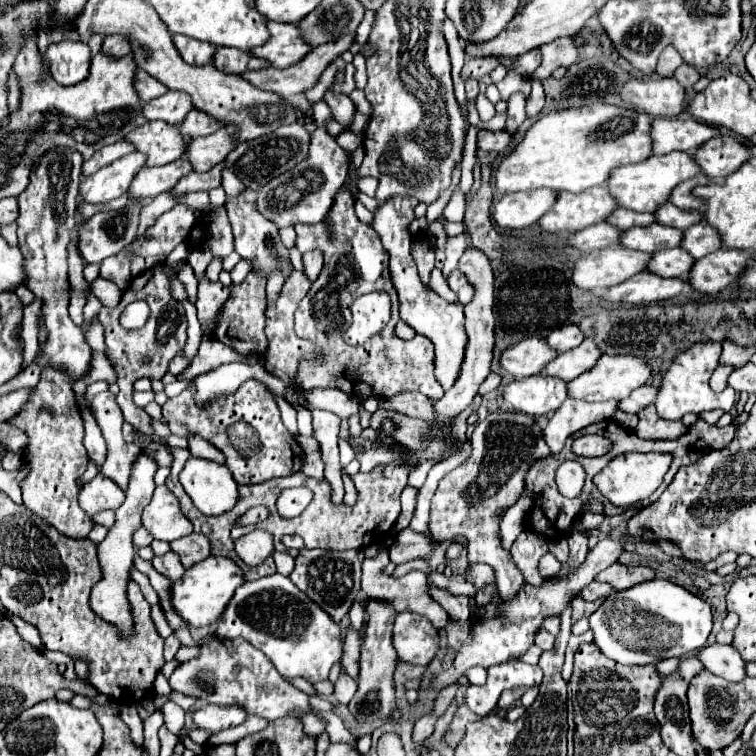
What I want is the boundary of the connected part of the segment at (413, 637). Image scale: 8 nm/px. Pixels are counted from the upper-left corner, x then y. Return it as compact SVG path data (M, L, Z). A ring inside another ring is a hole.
M405 611L395 619L393 647L401 663L427 665L439 649L439 633L427 617Z

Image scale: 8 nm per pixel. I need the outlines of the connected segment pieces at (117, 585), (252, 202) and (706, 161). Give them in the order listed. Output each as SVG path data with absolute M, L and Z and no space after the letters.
M139 455L139 459L133 465L131 479L129 479L129 489L123 505L117 509L117 521L109 529L107 537L97 545L97 555L99 555L99 567L101 567L101 579L99 583L93 585L91 589L91 609L107 623L115 625L121 637L129 637L133 631L133 617L131 617L131 605L127 599L127 583L131 581L131 569L133 569L133 533L141 527L141 511L149 505L153 497L153 475L157 471L157 463L147 457Z
M243 189L237 197L225 199L225 209L233 227L235 251L243 259L251 259L255 263L255 269L263 269L265 273L271 273L275 267L283 267L285 271L289 271L289 251L283 247L277 227L257 211L257 191Z
M717 135L705 141L693 157L703 175L721 181L749 159L749 147L729 135Z

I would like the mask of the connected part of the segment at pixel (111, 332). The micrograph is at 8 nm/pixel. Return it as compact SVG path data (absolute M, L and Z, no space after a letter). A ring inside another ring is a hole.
M155 265L151 269L145 269L139 277L135 277L131 281L131 285L127 287L119 307L115 309L107 309L103 307L99 311L99 321L103 323L105 327L105 345L107 345L107 357L117 373L117 385L119 385L119 395L117 395L117 405L125 417L127 423L131 423L139 433L143 435L149 435L155 443L161 443L161 445L167 445L161 437L155 435L155 431L151 429L151 417L133 403L133 383L137 379L142 377L152 377L155 379L162 379L163 375L167 373L167 367L169 367L169 361L183 351L185 347L185 341L187 341L187 321L185 321L185 311L183 307L171 297L171 289L169 289L169 279L167 279L167 265ZM137 299L143 299L147 301L151 313L149 313L149 319L145 323L145 327L141 329L125 329L121 327L119 323L119 315L123 313L123 309L137 301ZM141 357L151 357L151 363L149 365L143 365L141 363Z

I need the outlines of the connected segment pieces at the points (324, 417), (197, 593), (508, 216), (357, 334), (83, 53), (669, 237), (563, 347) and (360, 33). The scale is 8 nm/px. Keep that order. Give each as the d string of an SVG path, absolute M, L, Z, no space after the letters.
M313 409L313 429L315 429L315 439L321 445L323 461L325 461L325 479L329 481L333 489L331 503L341 505L343 503L343 479L341 479L341 465L339 465L339 449L337 449L337 439L339 439L339 423L341 419L331 413L331 411L321 411Z
M207 557L205 561L193 565L185 575L171 583L171 603L177 615L191 627L209 627L217 623L235 589L243 585L241 569L227 557Z
M537 189L531 193L509 193L493 209L493 221L501 229L525 229L539 221L551 205L557 193L551 189Z
M385 291L361 295L353 303L353 325L343 333L349 345L363 345L391 319L391 299Z
M83 41L51 43L45 51L51 65L51 75L61 85L75 85L89 75L91 51Z
M651 223L647 227L631 227L623 231L621 245L635 251L655 253L671 247L679 247L679 241L683 239L683 231L675 227L665 227L659 223Z
M563 325L563 327L555 329L555 333L551 333L551 337L547 337L547 343L557 353L569 351L569 349L577 347L581 341L583 341L583 333L579 331L577 325Z
M367 11L367 13L365 13L365 17L363 17L363 21L361 21L361 25L359 25L359 27L357 27L357 31L355 31L355 43L363 45L363 43L367 41L371 23L373 23L373 13L371 13L371 11Z

